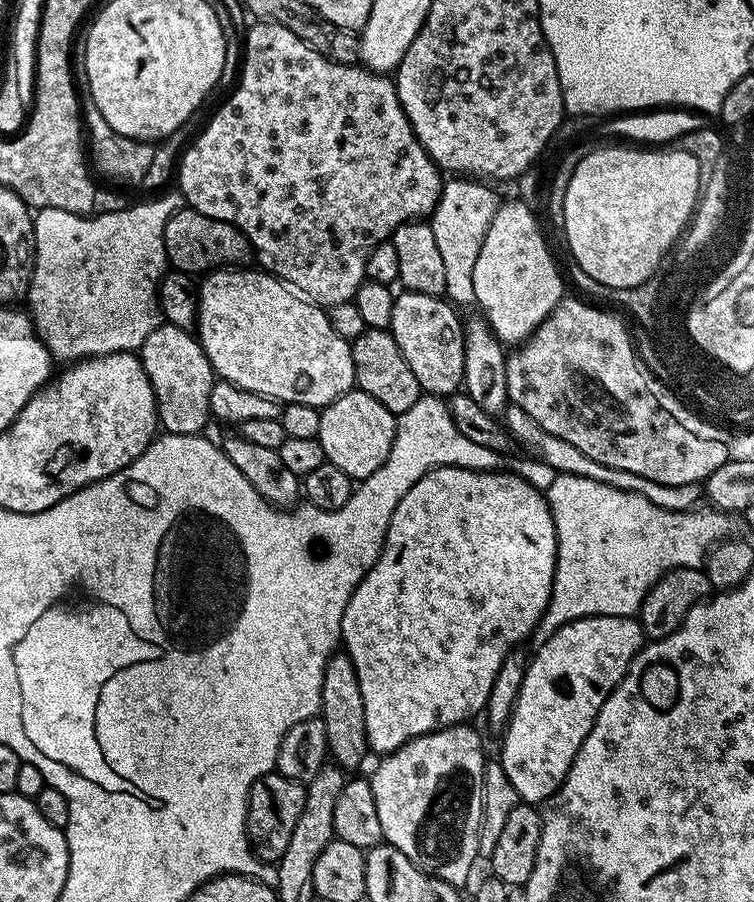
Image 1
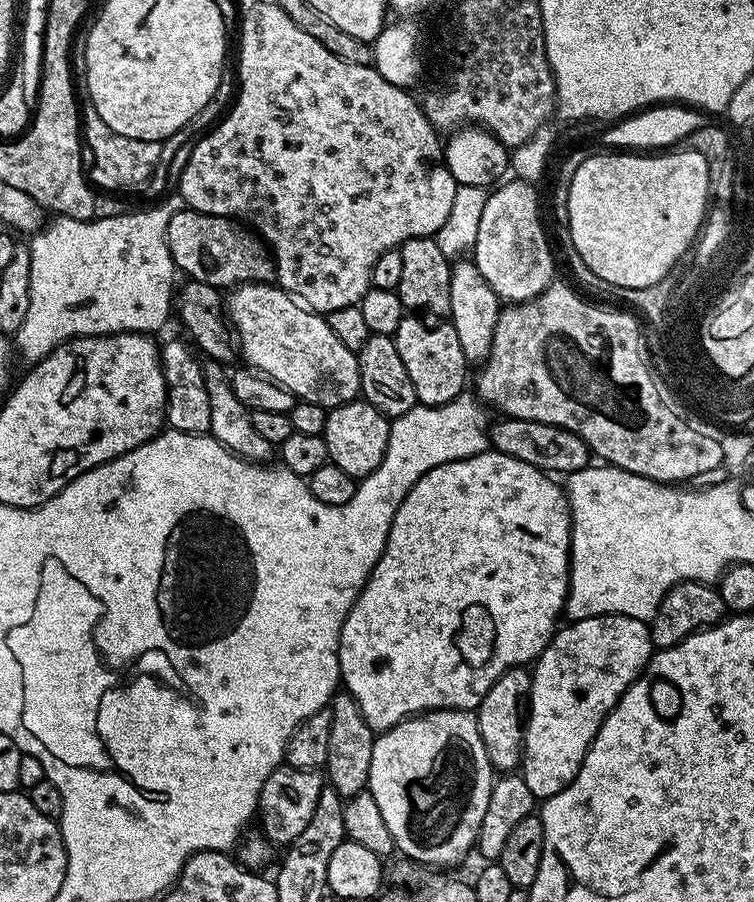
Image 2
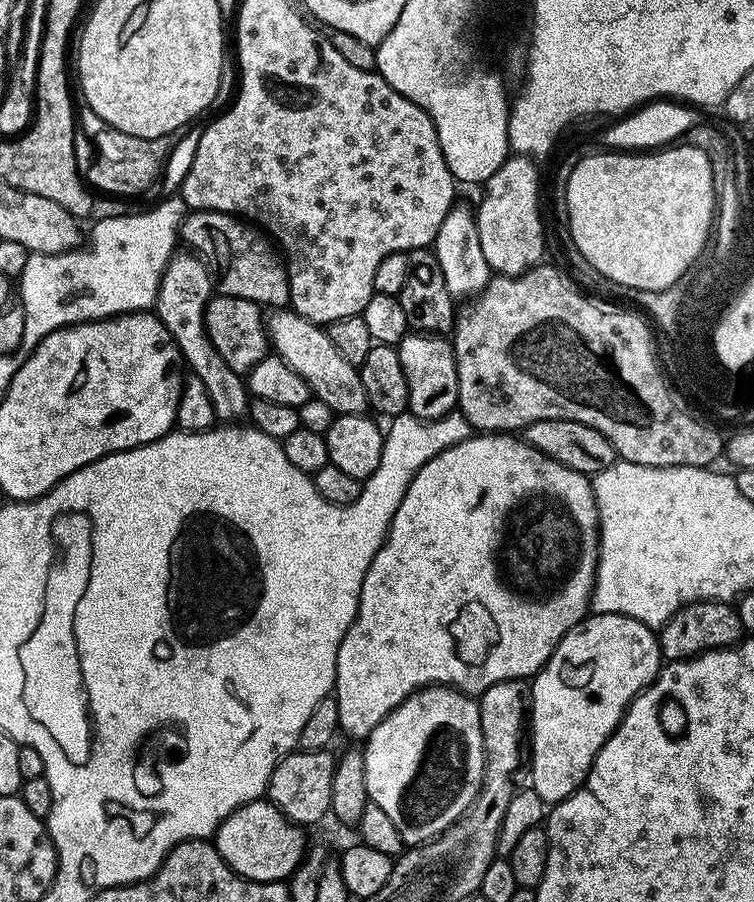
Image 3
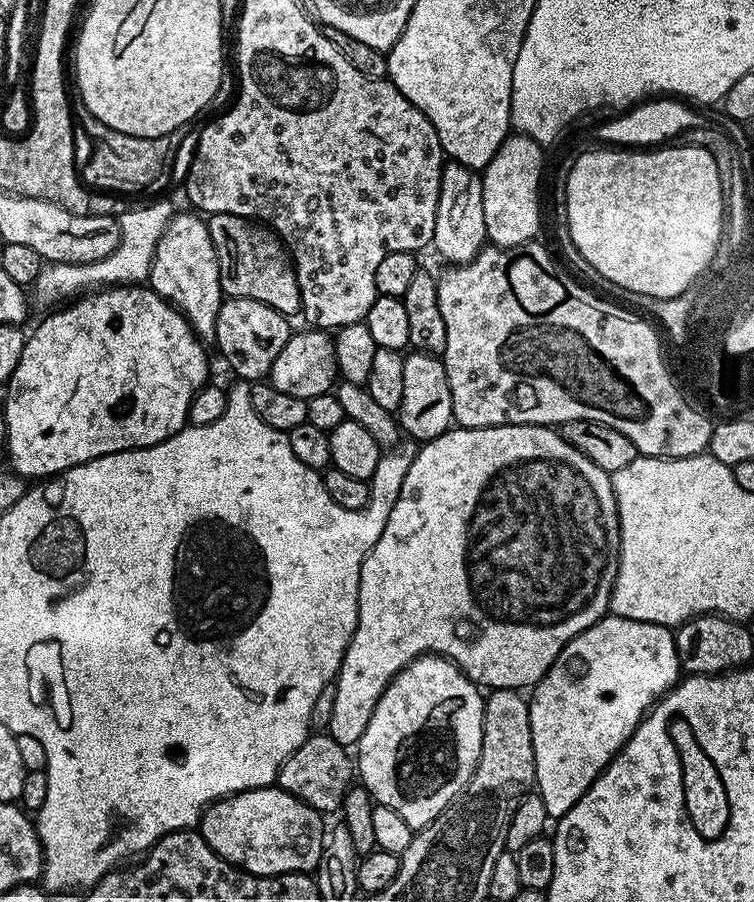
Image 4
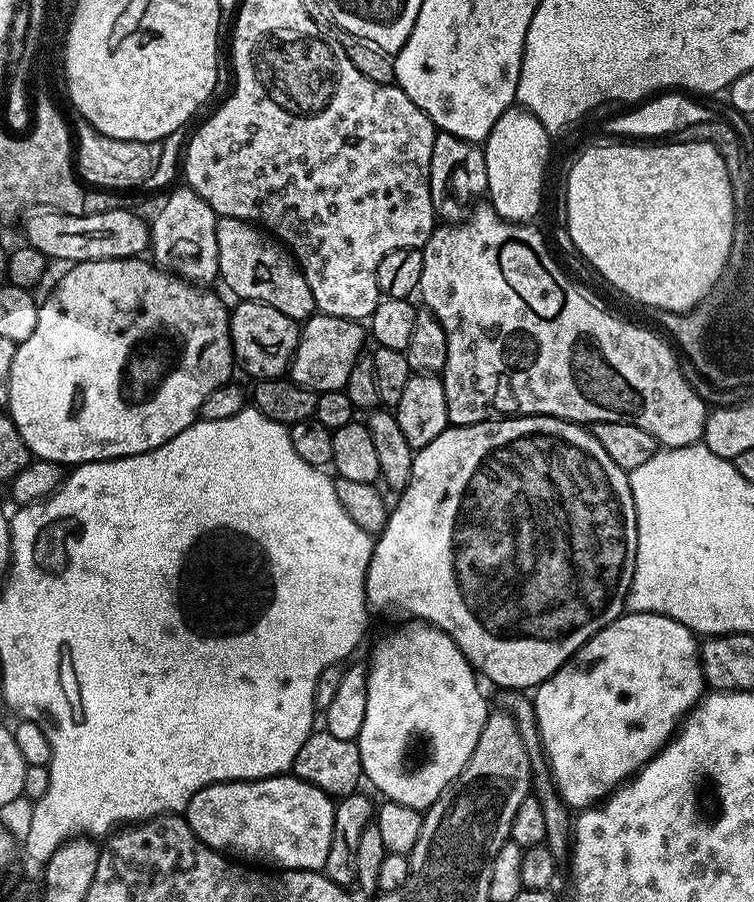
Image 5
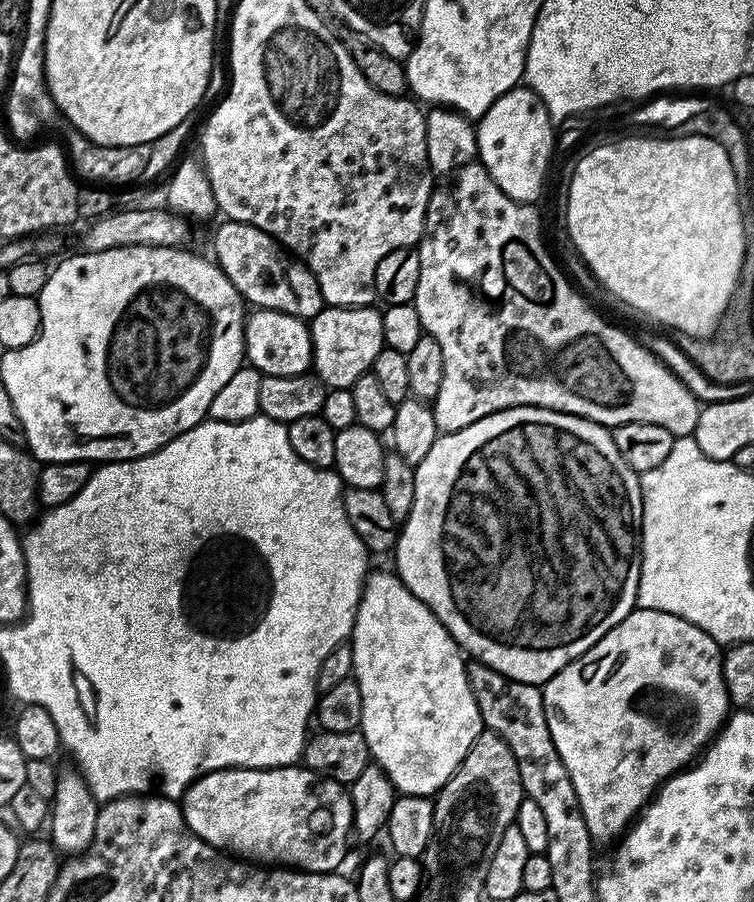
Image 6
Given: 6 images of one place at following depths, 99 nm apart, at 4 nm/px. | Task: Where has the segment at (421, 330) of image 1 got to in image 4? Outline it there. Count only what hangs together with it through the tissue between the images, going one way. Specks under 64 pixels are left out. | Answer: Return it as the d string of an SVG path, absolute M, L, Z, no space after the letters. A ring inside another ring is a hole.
M409 351L404 356L402 375L405 383L402 386L402 406L398 419L403 435L416 442L427 442L453 427L452 395L443 359L431 352Z

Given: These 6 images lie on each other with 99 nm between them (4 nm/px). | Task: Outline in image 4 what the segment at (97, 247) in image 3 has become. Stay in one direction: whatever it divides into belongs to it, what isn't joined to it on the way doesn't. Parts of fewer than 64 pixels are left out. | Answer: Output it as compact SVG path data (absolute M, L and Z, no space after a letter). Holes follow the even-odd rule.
M156 198L153 204L144 204L141 208L132 208L129 212L119 213L120 241L116 249L106 258L89 264L45 263L34 285L35 303L37 300L40 304L56 306L61 302L75 301L101 286L136 286L147 281L151 273L151 264L154 262L155 247L158 246L159 238L174 215L171 202L160 199L164 198Z

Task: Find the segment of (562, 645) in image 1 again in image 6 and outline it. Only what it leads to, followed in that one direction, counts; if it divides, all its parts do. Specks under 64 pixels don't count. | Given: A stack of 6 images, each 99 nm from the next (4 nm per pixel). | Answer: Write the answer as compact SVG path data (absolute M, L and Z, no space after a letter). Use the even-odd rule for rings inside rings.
M639 606L632 609L631 614L622 618L614 630L610 630L586 654L582 654L574 662L567 664L554 678L547 680L542 685L544 694L544 709L546 710L546 726L550 726L550 738L554 738L554 746L558 746L558 754L570 774L570 782L574 782L574 790L578 794L578 802L582 806L582 818L586 818L586 826L590 830L593 841L612 840L623 837L627 833L630 825L636 817L644 810L645 804L656 794L656 789L676 775L684 771L703 753L704 749L712 743L717 732L724 727L725 720L730 715L730 701L726 682L724 681L724 658L722 655L722 645L706 630L678 618L674 614L666 614L662 610L650 610ZM680 660L680 696L672 692L672 664Z

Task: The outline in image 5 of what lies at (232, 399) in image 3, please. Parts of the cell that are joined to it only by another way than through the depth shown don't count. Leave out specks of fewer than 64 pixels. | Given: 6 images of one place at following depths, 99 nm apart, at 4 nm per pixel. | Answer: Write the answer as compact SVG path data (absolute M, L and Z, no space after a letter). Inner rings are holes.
M182 184L151 219L149 251L153 263L181 279L198 286L208 286L219 277L218 240L215 210L192 188Z

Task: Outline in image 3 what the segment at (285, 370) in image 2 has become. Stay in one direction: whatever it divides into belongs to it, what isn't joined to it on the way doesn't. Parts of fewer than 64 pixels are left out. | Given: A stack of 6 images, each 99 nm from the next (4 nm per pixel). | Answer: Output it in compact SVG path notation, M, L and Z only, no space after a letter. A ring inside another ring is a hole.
M276 310L271 315L267 317L266 327L275 355L281 356L286 366L290 366L294 374L306 381L313 397L326 402L326 406L342 416L367 413L368 399L366 389L362 387L360 369L357 365L346 362L342 354L338 354L338 346L330 342L327 331L321 325L310 322L291 310Z

